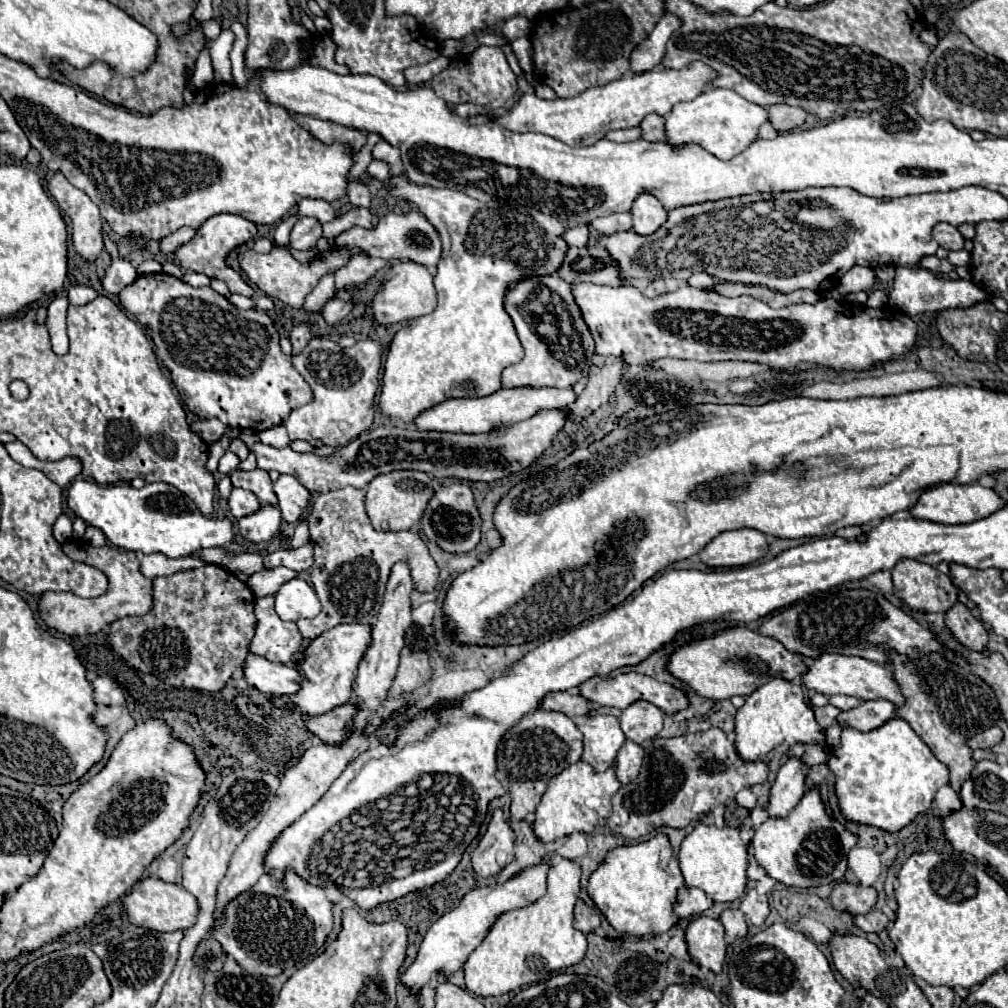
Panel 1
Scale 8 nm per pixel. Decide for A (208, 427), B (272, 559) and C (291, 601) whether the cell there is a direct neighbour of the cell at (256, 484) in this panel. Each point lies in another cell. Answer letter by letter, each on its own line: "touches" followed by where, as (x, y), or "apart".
A: apart
B: apart
C: apart

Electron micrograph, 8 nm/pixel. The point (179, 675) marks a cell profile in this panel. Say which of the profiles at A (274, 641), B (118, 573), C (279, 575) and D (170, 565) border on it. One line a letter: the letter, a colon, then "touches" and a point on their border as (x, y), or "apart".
A: touches (255, 624)
B: touches (137, 615)
C: touches (250, 589)
D: touches (178, 571)

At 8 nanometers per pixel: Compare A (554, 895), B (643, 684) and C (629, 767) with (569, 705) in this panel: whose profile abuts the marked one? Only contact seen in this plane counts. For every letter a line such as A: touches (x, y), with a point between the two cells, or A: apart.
A: apart
B: touches (583, 697)
C: apart

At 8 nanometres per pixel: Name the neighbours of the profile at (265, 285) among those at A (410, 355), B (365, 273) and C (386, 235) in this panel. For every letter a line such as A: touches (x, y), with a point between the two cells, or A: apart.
A: apart
B: touches (347, 261)
C: touches (348, 250)

